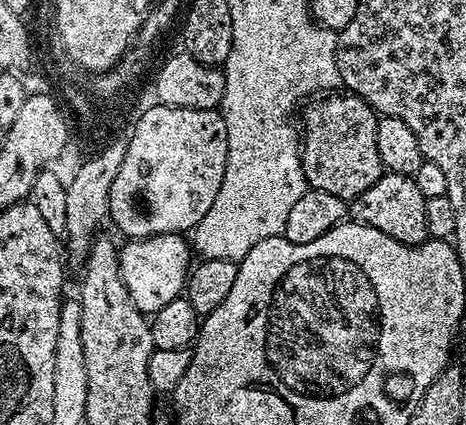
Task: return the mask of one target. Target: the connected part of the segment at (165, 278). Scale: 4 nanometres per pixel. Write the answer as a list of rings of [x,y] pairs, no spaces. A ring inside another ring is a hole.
[[[183,234],[155,235],[149,239],[133,239],[119,248],[120,272],[139,311],[155,313],[162,305],[170,305],[170,301],[185,294],[194,251],[189,240],[187,243],[184,239],[187,238]]]

